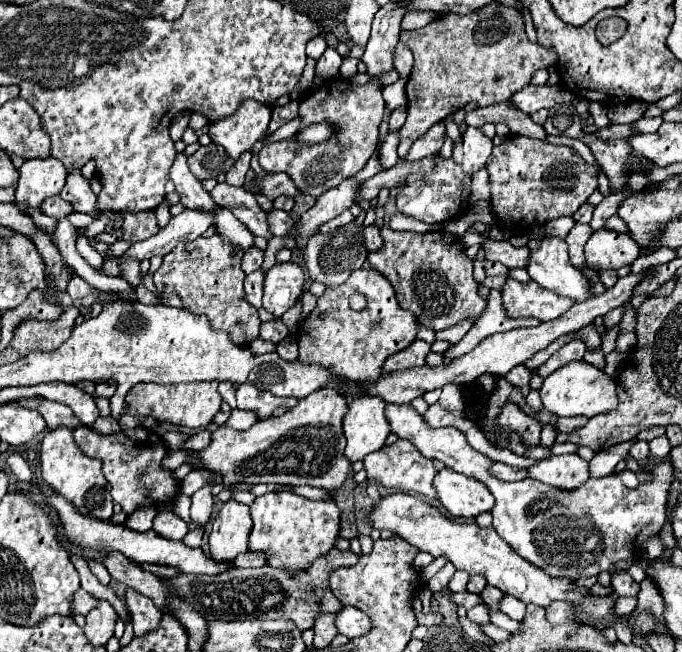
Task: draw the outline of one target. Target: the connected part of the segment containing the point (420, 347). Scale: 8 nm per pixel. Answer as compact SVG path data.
M412 341L406 349L390 355L386 361L384 361L384 367L382 371L384 373L394 373L394 371L404 371L404 369L414 369L414 367L420 367L424 365L424 359L426 355L430 353L430 345L426 341Z

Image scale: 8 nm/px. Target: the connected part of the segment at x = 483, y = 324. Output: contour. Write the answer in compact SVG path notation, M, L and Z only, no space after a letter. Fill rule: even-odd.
M492 289L490 297L488 297L488 307L484 311L484 317L480 317L480 321L475 323L463 339L453 345L443 357L458 358L470 352L484 337L488 337L492 333L510 331L510 329L516 329L516 327L535 327L539 323L540 321L535 318L512 319L512 317L508 317L504 305L502 305L502 295L496 289Z

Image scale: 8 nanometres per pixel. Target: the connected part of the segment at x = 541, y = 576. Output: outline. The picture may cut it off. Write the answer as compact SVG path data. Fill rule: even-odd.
M392 493L384 497L376 507L372 507L370 513L372 527L376 529L390 529L392 533L400 535L420 551L428 551L434 557L446 555L456 569L466 571L468 575L484 575L488 585L498 587L506 595L512 595L520 599L522 603L536 603L540 607L548 607L550 601L562 599L562 601L572 601L580 603L580 619L584 623L594 623L600 619L612 621L616 615L612 613L614 599L610 597L596 597L590 599L588 589L576 587L570 579L556 579L540 571L538 567L532 567L528 561L524 561L508 543L496 533L494 527L480 527L476 521L468 523L458 523L454 519L448 519L442 515L434 505L428 505L422 497L408 495L408 493Z

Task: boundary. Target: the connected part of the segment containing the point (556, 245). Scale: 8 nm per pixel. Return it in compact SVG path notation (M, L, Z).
M558 237L542 239L540 249L530 253L530 263L526 271L538 285L556 295L570 297L576 303L592 297L592 287L588 279L570 263L568 245Z

